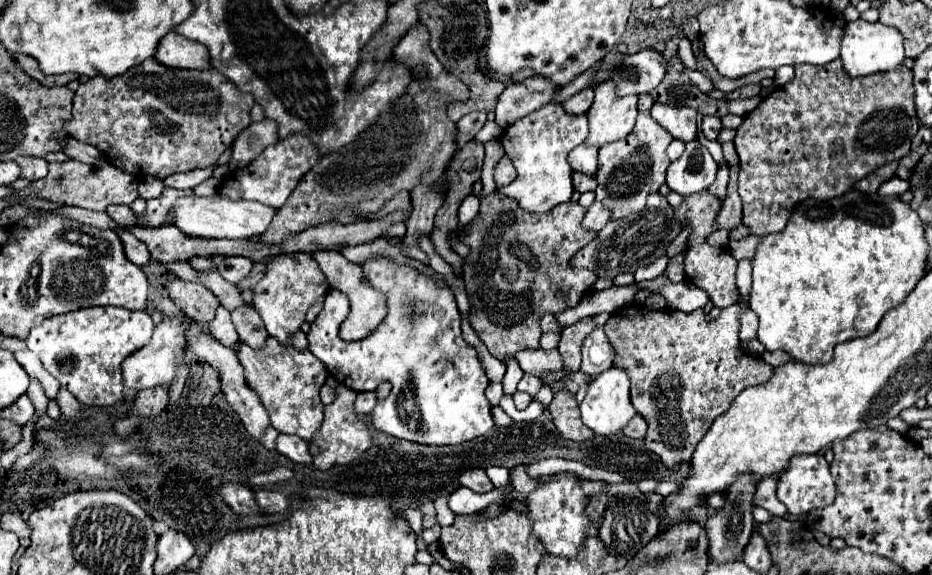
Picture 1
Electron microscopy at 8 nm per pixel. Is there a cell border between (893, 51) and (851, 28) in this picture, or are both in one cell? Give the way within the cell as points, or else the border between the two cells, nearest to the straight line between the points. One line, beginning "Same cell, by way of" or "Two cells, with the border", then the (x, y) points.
Same cell, by way of (866, 38)

